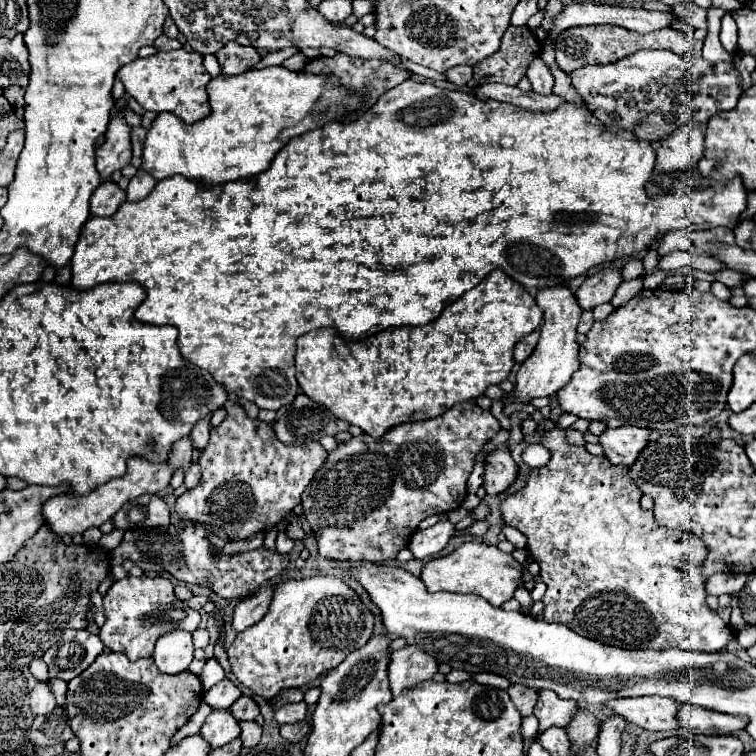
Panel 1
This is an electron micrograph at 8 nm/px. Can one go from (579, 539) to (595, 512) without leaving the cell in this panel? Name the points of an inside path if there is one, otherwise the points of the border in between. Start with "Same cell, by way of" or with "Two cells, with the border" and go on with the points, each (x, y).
Same cell, by way of (588, 528)

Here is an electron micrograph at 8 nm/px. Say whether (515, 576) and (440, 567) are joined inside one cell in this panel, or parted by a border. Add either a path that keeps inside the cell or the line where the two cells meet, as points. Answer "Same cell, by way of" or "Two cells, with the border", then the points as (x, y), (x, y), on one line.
Same cell, by way of (478, 569)

